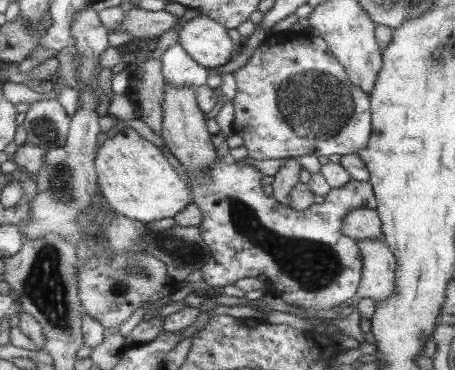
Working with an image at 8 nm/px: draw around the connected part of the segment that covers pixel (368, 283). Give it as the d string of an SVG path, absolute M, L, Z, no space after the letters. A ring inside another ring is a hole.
M360 239L359 253L363 261L363 277L356 300L368 297L374 303L385 301L395 291L395 255L379 239Z

